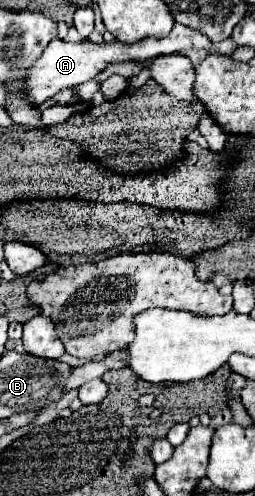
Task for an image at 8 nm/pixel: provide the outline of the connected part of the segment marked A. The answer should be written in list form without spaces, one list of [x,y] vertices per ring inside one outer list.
[[[175,24],[169,36],[165,38],[147,38],[137,44],[121,44],[121,42],[103,42],[103,44],[89,44],[89,42],[65,42],[65,40],[53,40],[43,54],[35,60],[35,66],[27,70],[27,78],[23,80],[23,94],[31,102],[31,106],[39,106],[45,100],[49,100],[53,94],[57,94],[63,88],[83,84],[91,80],[99,70],[103,70],[107,64],[115,62],[131,62],[131,60],[147,60],[161,54],[175,54],[175,52],[187,52],[187,50],[209,50],[211,42],[205,34],[199,34],[195,30],[189,30],[187,26]]]

